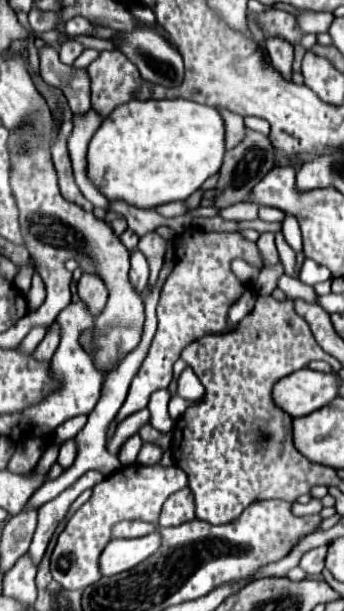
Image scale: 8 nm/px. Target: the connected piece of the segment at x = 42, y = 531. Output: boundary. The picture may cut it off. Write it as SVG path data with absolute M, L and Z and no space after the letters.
M90 470L86 472L76 484L72 484L70 488L66 488L62 494L58 494L54 500L46 502L40 510L38 510L38 526L36 526L36 532L34 532L34 538L32 538L32 544L30 544L30 558L34 562L34 566L40 564L44 552L46 552L46 546L56 530L56 526L60 524L60 520L66 516L70 504L88 488L94 488L98 482L104 480L104 474L102 472L96 472L96 470Z

